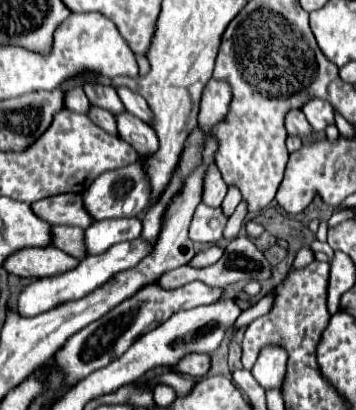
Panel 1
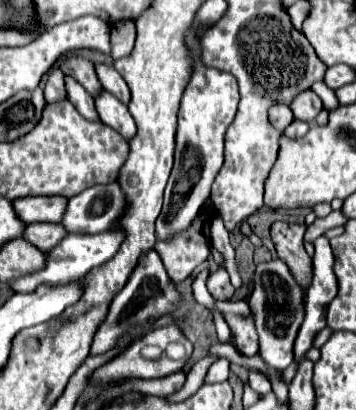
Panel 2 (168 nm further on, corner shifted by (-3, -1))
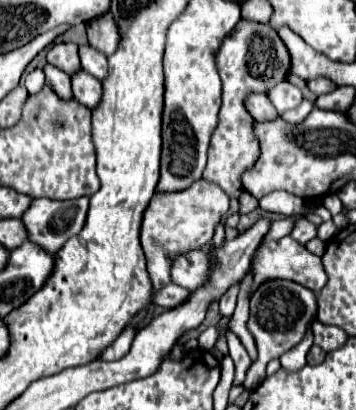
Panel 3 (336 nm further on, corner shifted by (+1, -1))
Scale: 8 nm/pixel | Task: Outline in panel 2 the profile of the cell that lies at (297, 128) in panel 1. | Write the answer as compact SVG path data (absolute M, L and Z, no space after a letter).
M277 104L277 106L273 106L273 108L269 110L269 120L271 120L271 124L273 124L279 132L283 132L283 130L295 120L295 116L293 116L293 112L291 112L289 106Z

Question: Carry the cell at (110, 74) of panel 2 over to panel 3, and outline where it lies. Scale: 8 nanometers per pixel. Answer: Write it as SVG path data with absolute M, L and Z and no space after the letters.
M79 46L79 58L81 58L81 68L93 74L95 78L103 80L107 74L107 56L93 46Z

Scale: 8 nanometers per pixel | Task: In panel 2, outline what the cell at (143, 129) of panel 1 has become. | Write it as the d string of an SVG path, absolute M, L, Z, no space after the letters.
M101 92L95 98L95 106L97 106L101 122L111 126L113 130L117 130L125 140L131 140L137 134L137 124L133 120L131 112L113 94Z

